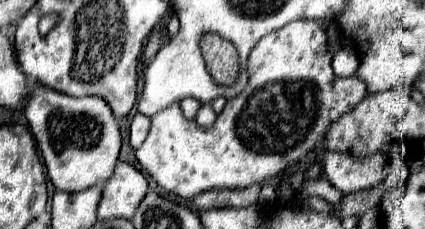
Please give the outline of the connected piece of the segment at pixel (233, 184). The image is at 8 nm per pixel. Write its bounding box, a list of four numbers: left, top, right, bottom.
[136,20,368,198]

